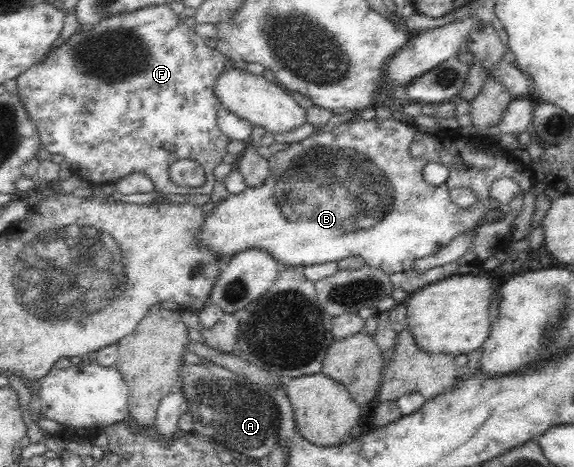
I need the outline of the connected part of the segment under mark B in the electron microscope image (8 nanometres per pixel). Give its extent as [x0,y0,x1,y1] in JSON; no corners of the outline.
[200,115,537,294]

